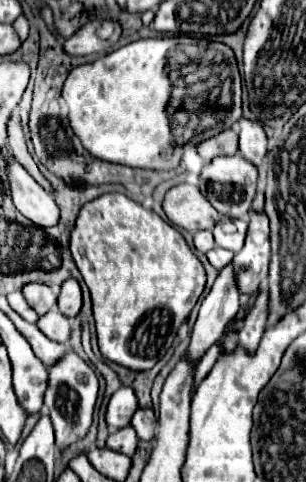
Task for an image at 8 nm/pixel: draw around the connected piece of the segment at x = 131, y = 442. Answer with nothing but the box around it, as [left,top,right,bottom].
[107,426,139,456]

